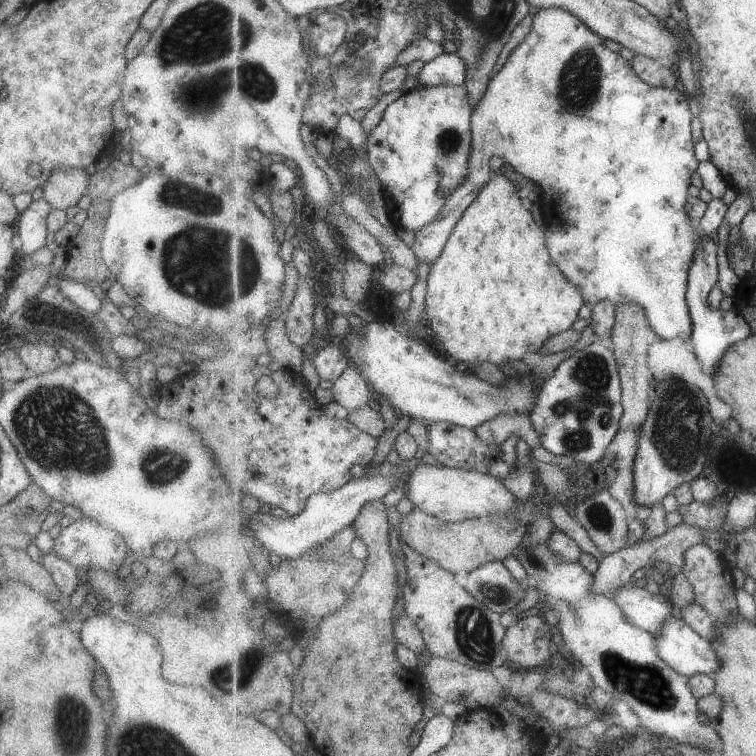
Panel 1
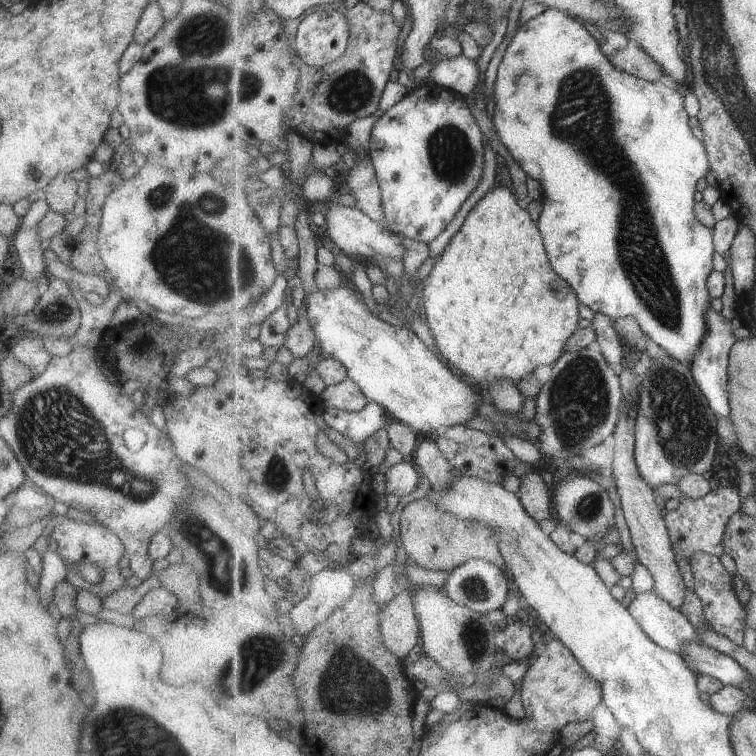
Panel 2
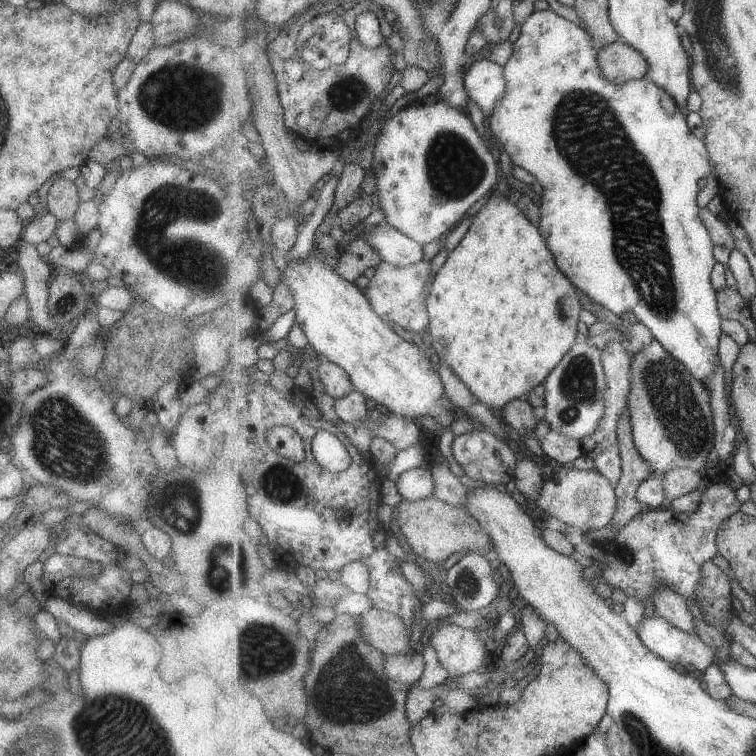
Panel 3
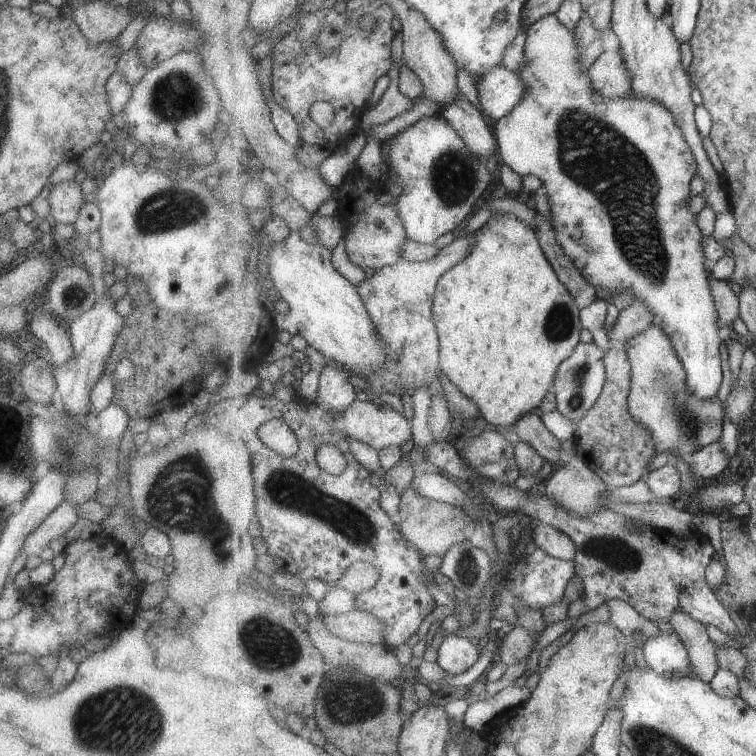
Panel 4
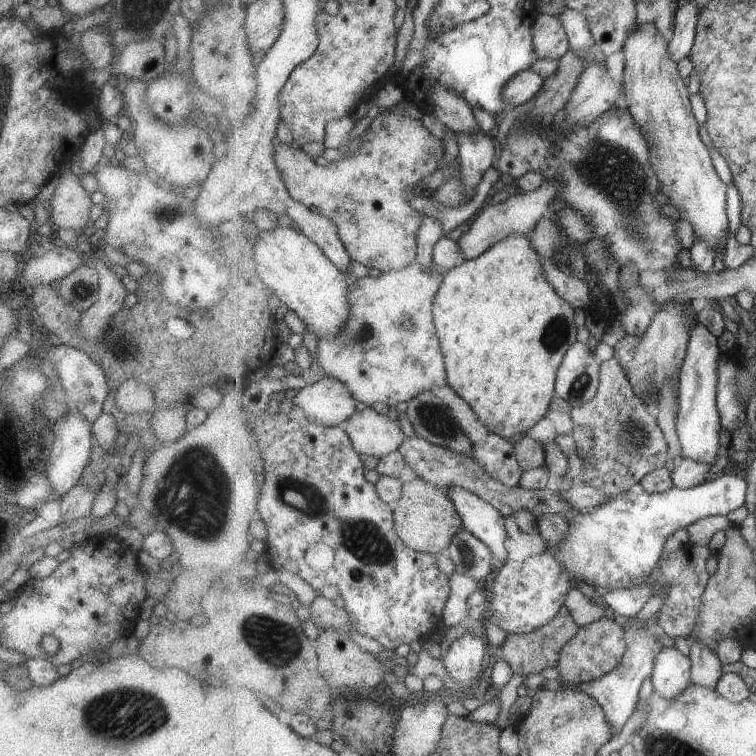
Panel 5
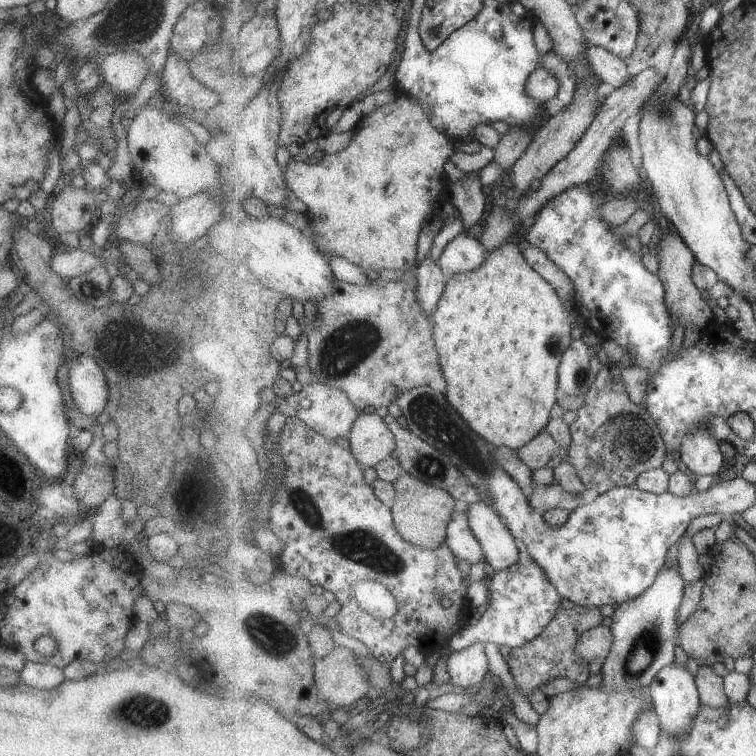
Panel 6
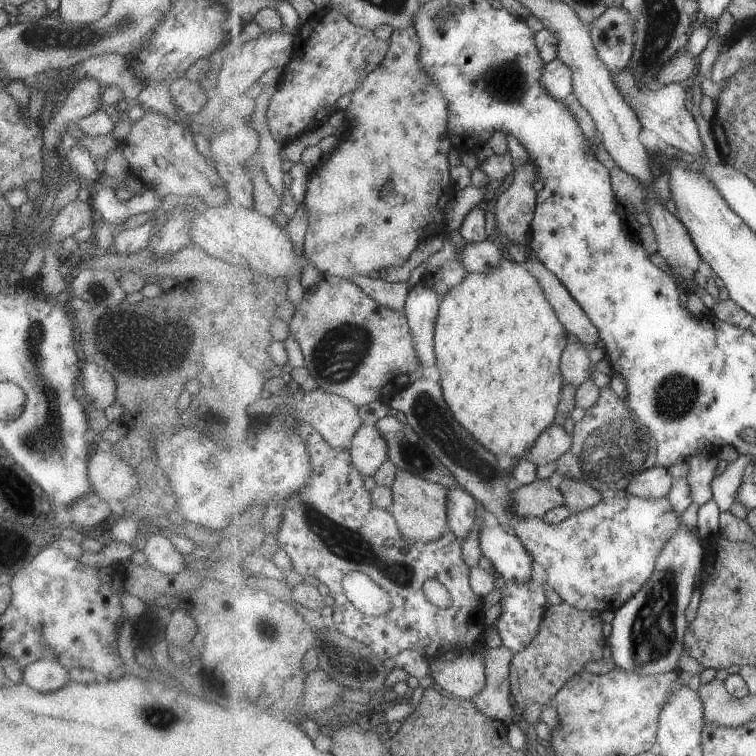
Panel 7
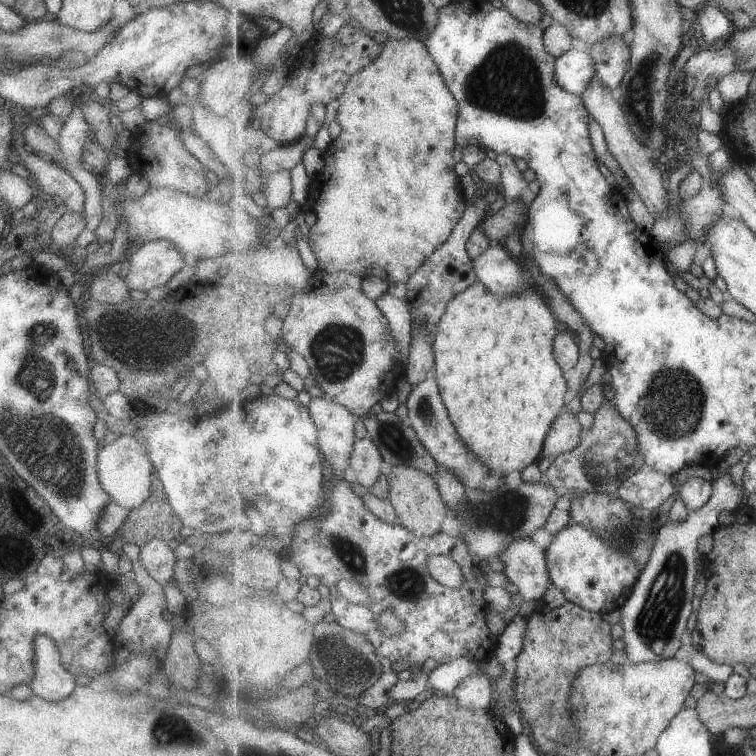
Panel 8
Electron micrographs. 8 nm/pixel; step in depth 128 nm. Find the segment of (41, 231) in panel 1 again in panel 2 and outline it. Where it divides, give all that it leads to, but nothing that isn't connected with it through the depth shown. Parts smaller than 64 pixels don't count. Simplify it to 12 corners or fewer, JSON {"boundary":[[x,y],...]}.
{"boundary":[[33,201],[11,237],[21,277],[37,282],[47,270],[37,224],[49,207]]}

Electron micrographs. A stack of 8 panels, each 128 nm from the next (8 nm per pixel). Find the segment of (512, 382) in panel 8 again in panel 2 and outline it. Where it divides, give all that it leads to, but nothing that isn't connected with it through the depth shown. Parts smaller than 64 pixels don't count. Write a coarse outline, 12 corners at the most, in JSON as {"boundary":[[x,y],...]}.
{"boundary":[[507,186],[470,210],[420,293],[475,384],[552,366],[575,289]]}

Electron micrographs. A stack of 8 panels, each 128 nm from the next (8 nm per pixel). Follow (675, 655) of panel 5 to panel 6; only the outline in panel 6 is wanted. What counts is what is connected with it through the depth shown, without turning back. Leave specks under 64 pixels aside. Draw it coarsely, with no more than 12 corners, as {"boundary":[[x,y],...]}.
{"boundary":[[671,664],[650,688],[662,734],[687,739],[702,710],[696,676]]}

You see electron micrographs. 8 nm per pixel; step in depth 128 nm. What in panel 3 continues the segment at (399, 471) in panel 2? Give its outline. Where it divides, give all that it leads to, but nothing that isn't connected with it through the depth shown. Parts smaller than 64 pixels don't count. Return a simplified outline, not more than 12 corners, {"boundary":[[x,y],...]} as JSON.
{"boundary":[[413,468],[399,476],[397,489],[405,500],[433,495],[430,468]]}

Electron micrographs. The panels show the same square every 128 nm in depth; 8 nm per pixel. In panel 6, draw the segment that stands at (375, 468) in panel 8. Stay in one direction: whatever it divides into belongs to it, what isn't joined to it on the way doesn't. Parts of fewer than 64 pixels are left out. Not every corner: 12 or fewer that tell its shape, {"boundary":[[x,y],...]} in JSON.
{"boundary":[[373,409],[361,412],[348,439],[366,469],[390,458],[392,430]]}

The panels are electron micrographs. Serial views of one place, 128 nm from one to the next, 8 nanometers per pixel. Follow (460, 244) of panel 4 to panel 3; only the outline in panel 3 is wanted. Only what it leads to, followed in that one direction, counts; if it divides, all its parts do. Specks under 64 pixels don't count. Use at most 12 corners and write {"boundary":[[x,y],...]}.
{"boundary":[[430,261],[383,262],[364,291],[390,325],[430,328]]}

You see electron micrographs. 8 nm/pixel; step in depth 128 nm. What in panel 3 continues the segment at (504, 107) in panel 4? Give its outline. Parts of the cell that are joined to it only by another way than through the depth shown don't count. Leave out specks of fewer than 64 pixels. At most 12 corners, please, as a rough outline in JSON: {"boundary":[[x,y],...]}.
{"boundary":[[485,58],[467,68],[470,100],[491,117],[505,94],[503,66]]}

